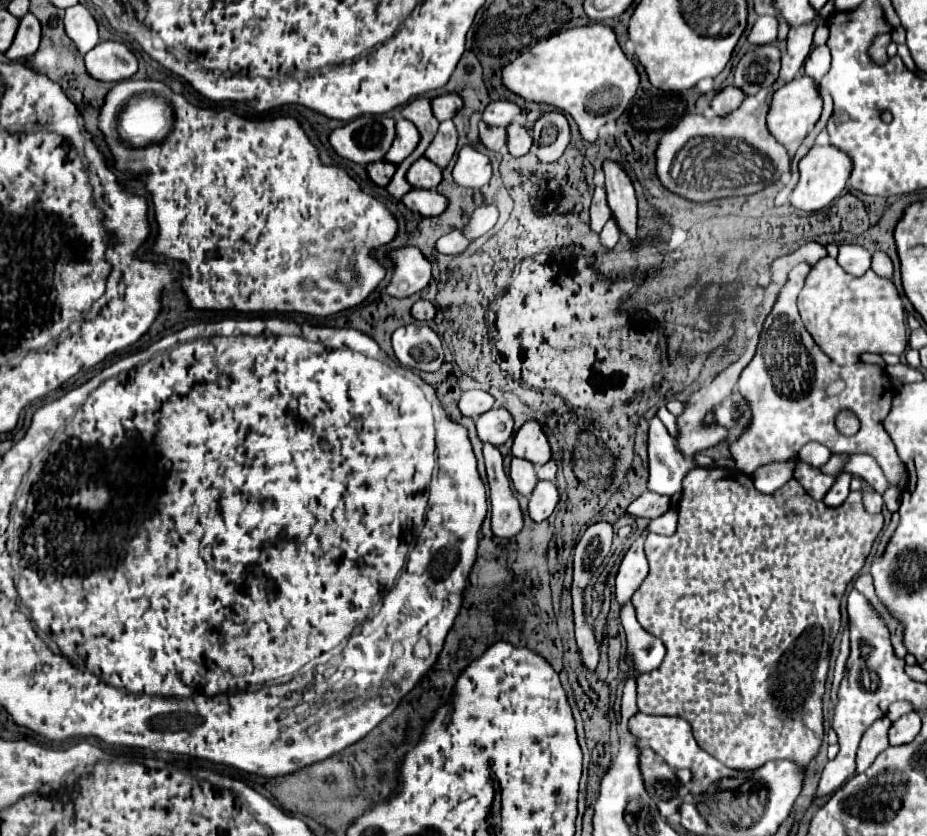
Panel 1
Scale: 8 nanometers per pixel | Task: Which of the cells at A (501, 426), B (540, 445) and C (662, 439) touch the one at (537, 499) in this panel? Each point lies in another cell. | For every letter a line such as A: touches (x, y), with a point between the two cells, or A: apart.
A: apart
B: apart
C: apart

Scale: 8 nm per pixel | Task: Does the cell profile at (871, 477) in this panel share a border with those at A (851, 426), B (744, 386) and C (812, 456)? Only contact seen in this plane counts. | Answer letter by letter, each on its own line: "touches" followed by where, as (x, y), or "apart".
A: apart
B: touches (877, 462)
C: apart

